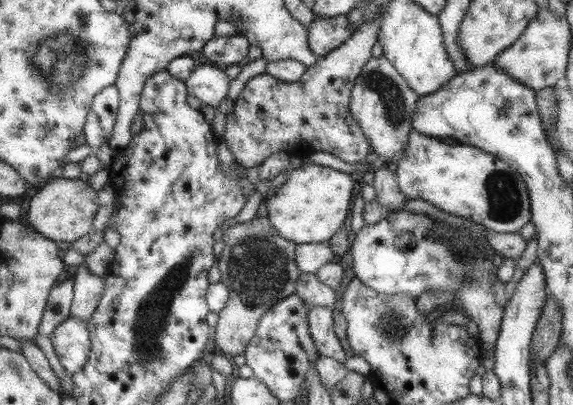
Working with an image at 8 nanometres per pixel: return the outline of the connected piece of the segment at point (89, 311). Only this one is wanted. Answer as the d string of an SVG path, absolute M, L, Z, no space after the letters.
M85 261L72 273L75 282L72 314L90 322L106 290L104 277L94 274Z

